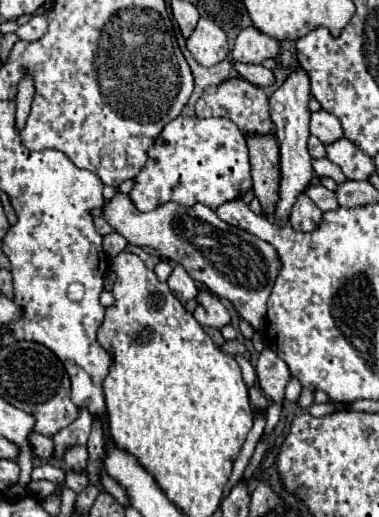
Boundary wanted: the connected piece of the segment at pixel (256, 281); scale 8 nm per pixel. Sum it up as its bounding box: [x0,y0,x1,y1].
[103,193,273,329]

